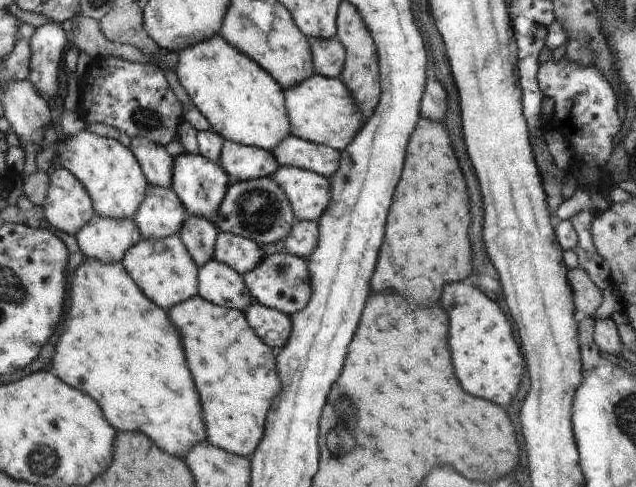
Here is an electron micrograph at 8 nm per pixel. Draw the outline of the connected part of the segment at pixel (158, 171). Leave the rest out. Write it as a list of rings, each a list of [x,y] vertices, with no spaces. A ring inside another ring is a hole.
[[[143,136],[130,137],[126,144],[140,162],[145,177],[151,185],[172,187],[175,159],[167,153],[165,146],[157,145]]]

